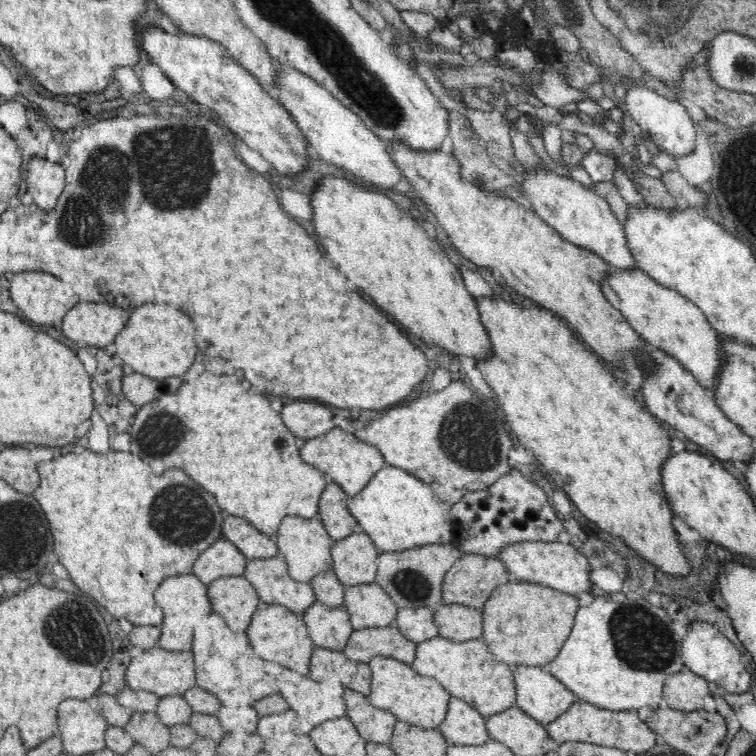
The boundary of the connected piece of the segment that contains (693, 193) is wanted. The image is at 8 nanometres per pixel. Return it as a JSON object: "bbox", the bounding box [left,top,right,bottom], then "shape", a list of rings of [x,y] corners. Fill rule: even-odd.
{"bbox":[661,170,706,211],"shape":[[[678,170],[662,172],[661,181],[675,198],[678,208],[694,207],[700,211],[706,208],[706,195],[689,185]]]}

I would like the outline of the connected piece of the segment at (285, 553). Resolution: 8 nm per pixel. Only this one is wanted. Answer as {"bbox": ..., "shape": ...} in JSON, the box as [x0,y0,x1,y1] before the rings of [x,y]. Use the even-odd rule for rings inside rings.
{"bbox":[273,516,334,583],"shape":[[[296,516],[284,518],[278,532],[273,537],[278,547],[279,556],[288,563],[288,573],[301,583],[310,583],[310,580],[318,574],[329,570],[332,565],[332,553],[330,548],[334,540],[324,529],[324,524],[318,518],[304,519]]]}

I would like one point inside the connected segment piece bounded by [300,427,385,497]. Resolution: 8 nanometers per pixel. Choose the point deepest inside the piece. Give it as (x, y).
(344, 460)

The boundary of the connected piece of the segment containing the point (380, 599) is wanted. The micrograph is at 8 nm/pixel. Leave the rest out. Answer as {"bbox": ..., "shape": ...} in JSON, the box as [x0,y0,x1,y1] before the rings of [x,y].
{"bbox":[344,582,398,630],"shape":[[[375,582],[372,584],[358,584],[346,586],[344,590],[344,608],[350,615],[353,630],[364,628],[386,627],[394,624],[398,607],[392,597]]]}

